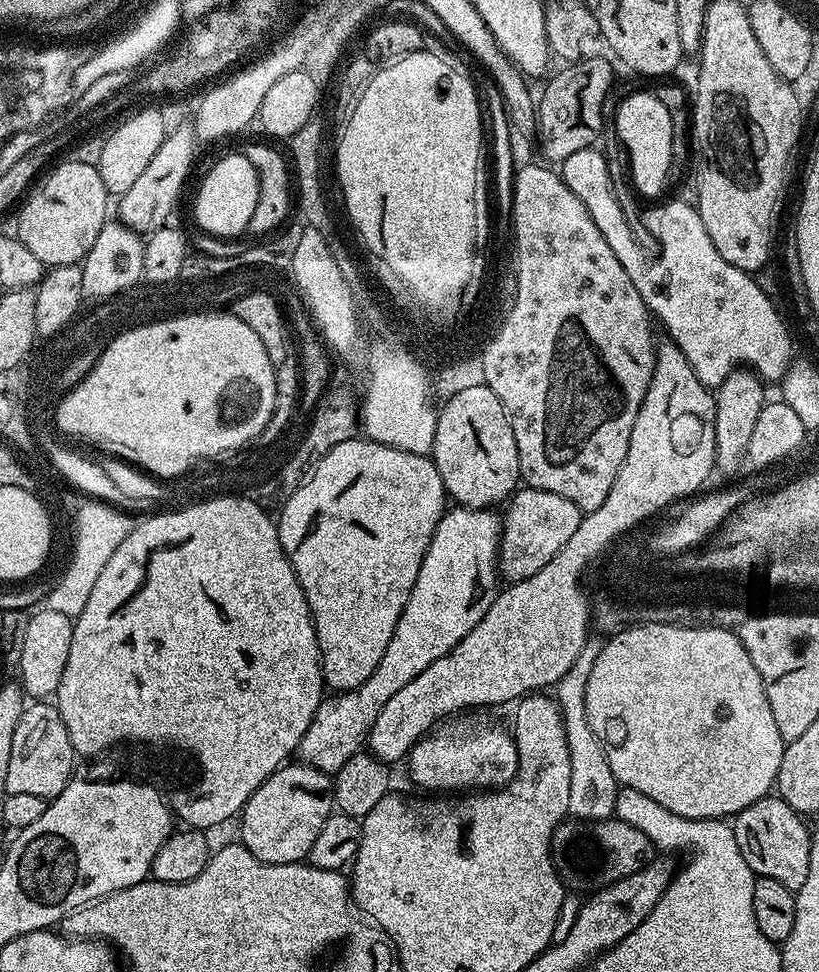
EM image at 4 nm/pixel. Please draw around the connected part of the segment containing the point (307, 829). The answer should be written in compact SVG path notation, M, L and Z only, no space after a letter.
M289 763L272 774L244 804L240 815L241 843L254 858L267 864L301 863L333 808L331 777L308 765Z

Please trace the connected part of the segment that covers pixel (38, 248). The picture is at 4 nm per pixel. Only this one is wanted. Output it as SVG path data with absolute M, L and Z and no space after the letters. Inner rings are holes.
M71 158L65 159L65 164L58 165L46 176L19 205L20 217L16 220L15 235L24 243L26 250L30 250L30 254L34 254L34 258L41 260L45 266L80 264L109 219L108 191L102 186L96 166Z

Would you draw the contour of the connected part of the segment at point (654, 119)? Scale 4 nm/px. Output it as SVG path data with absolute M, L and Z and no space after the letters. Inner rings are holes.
M651 91L628 92L617 107L615 129L627 152L635 191L641 197L658 195L672 172L672 123L666 106Z

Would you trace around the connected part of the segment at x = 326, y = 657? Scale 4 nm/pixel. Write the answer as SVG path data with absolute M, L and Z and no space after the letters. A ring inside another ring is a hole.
M367 438L338 442L334 450L315 461L311 472L312 477L287 497L276 529L310 606L325 685L336 692L349 692L374 674L386 654L394 626L398 626L406 598L410 598L418 570L422 570L430 538L446 511L446 493L433 459Z

